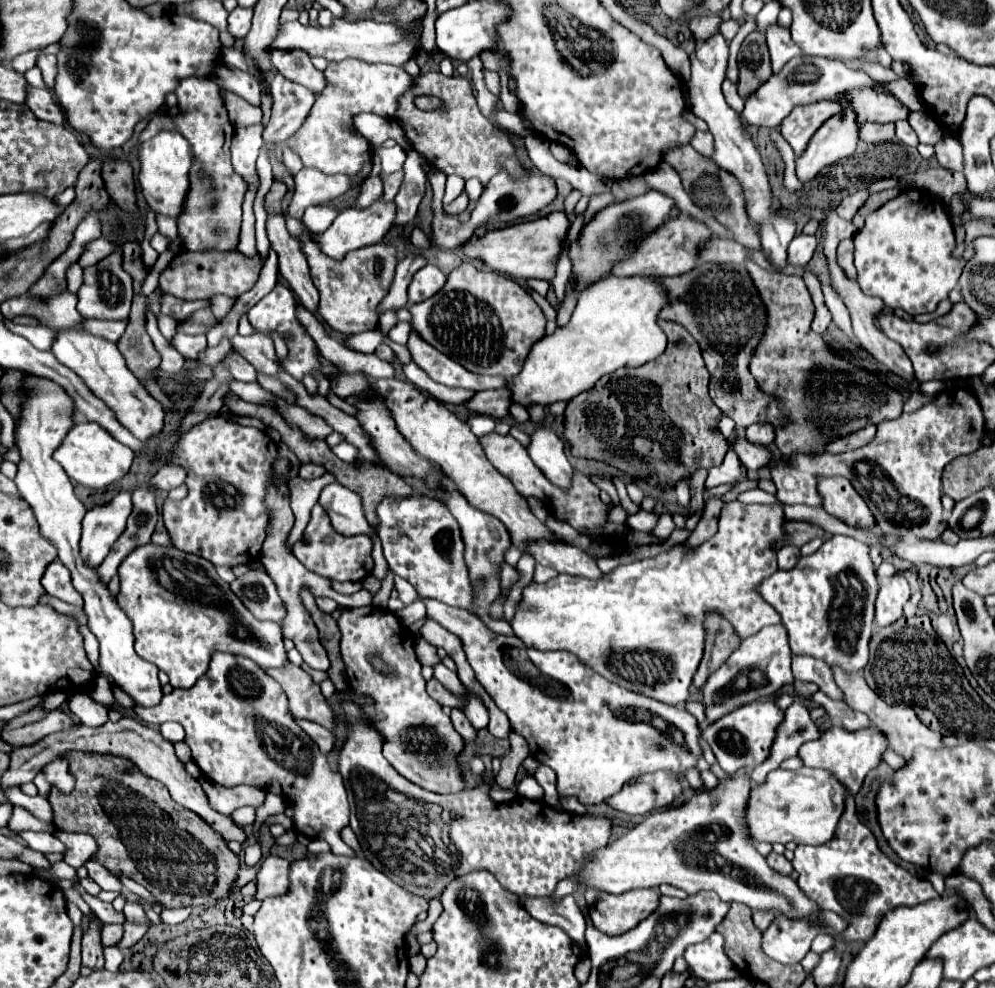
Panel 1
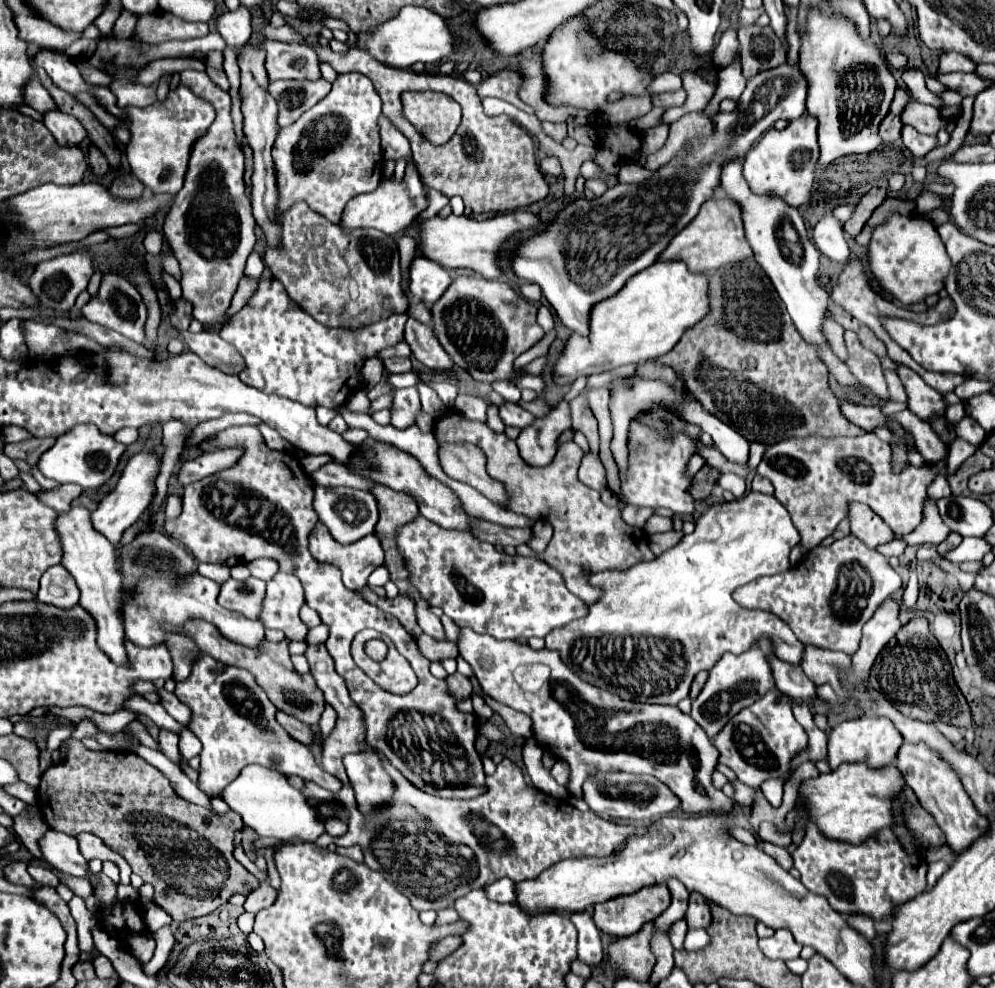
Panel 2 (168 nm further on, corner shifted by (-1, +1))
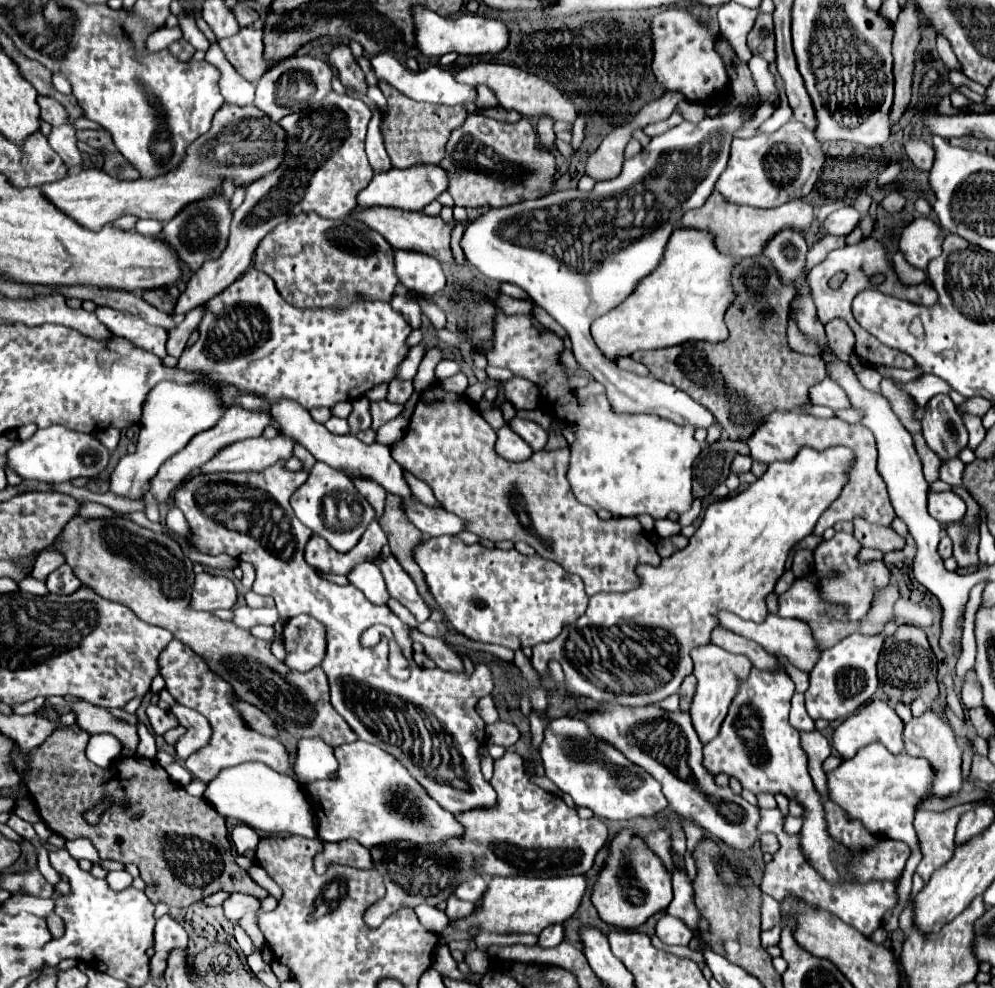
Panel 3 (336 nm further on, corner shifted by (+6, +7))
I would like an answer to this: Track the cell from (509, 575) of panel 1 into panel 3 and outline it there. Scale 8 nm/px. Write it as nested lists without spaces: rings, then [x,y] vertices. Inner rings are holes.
[[[457,536],[425,538],[413,548],[413,560],[425,574],[425,582],[435,602],[441,606],[445,620],[461,634],[471,640],[507,646],[511,650],[535,646],[545,640],[553,640],[563,626],[575,622],[587,608],[587,594],[583,590],[581,578],[569,574],[557,562],[541,556],[525,556],[515,548],[505,552],[499,548],[485,548],[481,544],[467,546]]]

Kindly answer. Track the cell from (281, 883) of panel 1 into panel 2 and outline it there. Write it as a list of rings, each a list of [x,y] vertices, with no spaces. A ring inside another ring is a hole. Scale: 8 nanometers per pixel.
[[[260,884],[260,888],[256,888],[256,890],[246,898],[244,910],[256,914],[256,912],[272,906],[274,900],[276,900],[276,890],[274,890],[270,884]]]

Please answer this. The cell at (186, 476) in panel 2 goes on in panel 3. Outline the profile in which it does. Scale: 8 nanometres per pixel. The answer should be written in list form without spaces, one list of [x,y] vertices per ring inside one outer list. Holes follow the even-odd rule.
[[[281,434],[273,440],[263,436],[233,442],[219,450],[209,462],[205,462],[199,472],[243,472],[243,470],[263,470],[265,466],[277,462],[279,458],[289,458],[293,454],[293,440]]]

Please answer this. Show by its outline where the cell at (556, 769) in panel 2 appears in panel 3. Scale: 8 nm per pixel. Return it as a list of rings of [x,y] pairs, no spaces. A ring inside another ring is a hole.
[[[557,718],[545,730],[545,740],[539,748],[545,776],[557,784],[559,790],[569,794],[577,806],[587,806],[595,816],[607,820],[629,820],[629,818],[647,818],[669,806],[657,780],[641,766],[629,762],[613,746],[597,742],[581,720],[575,718]]]

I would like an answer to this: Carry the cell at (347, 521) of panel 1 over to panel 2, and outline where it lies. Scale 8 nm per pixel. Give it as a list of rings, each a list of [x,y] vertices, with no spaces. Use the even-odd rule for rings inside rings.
[[[316,486],[312,508],[316,508],[316,514],[318,514],[320,522],[330,530],[332,538],[338,540],[340,544],[352,544],[352,542],[372,534],[374,526],[376,526],[376,520],[378,520],[376,498],[370,492],[344,488],[344,486],[340,486],[340,488]]]

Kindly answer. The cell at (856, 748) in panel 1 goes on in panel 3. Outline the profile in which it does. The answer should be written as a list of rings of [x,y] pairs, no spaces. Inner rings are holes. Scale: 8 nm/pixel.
[[[871,700],[869,704],[861,706],[857,712],[853,712],[847,720],[843,720],[835,728],[831,742],[833,742],[833,748],[839,752],[841,758],[853,758],[853,754],[857,754],[857,750],[861,746],[871,744],[871,742],[879,742],[889,752],[901,754],[903,752],[903,722],[901,722],[901,718],[895,714],[895,710],[887,702]]]

